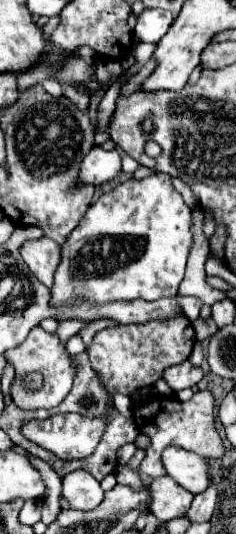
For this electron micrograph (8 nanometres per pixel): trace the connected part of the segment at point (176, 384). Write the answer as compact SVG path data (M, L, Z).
M184 361L180 365L168 367L168 371L164 371L162 379L170 385L170 389L174 393L186 389L186 387L194 387L200 379L202 379L202 369L200 367L192 367L190 361Z

